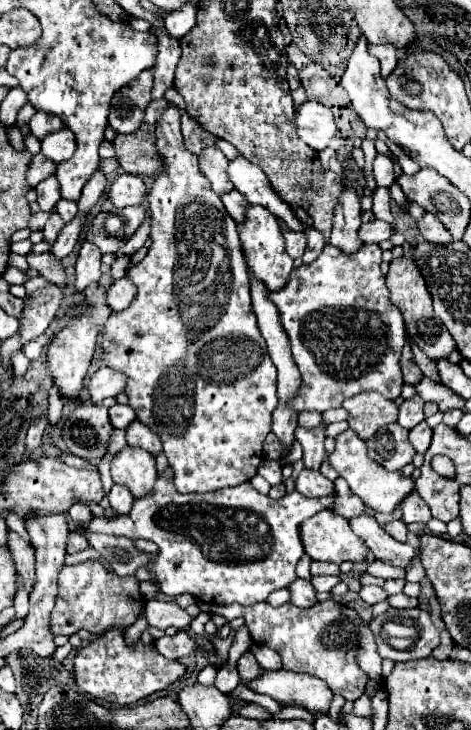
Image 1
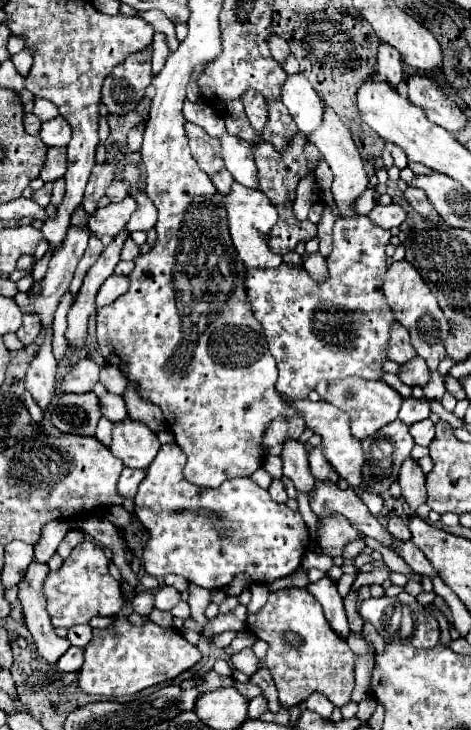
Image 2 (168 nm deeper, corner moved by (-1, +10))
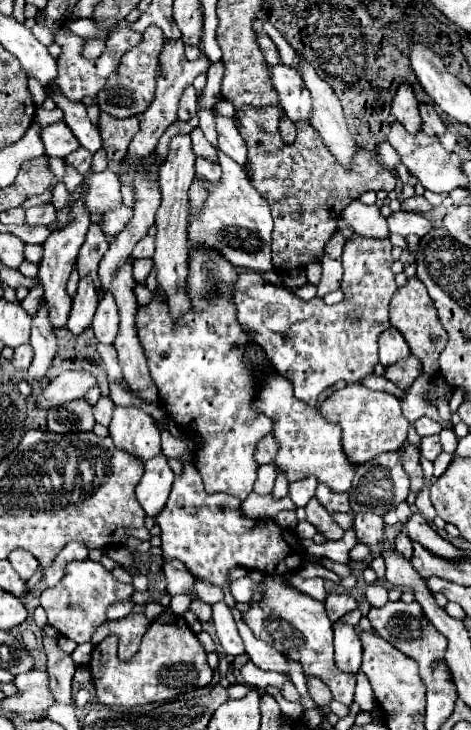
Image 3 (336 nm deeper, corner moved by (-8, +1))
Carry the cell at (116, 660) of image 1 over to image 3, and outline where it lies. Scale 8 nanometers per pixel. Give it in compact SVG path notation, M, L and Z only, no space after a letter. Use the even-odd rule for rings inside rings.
M162 613L158 619L154 619L142 637L138 653L130 661L120 661L116 653L118 653L118 637L110 635L100 645L94 647L92 661L90 661L90 673L92 673L94 687L96 687L96 699L98 699L98 703L108 705L108 707L112 707L112 705L132 707L132 705L146 705L152 701L164 701L164 699L182 695L186 691L204 687L212 681L212 669L206 661L206 651L204 651L202 643L198 641L196 633L186 625L182 615Z

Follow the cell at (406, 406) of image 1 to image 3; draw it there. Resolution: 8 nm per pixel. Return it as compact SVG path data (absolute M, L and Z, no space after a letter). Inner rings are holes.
M420 417L420 419L414 423L414 427L416 427L416 433L418 433L420 437L426 437L426 435L438 435L438 433L442 431L440 423L436 423L436 421L428 419L428 417Z

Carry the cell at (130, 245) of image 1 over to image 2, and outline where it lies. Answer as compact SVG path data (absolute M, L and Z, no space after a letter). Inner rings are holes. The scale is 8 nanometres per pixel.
M127 238L125 246L123 246L123 250L121 250L121 260L135 260L139 254L141 254L141 252L139 252L139 246L137 246L131 238Z

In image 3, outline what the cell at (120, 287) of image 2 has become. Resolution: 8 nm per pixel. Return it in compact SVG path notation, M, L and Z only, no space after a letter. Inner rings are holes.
M106 293L96 309L94 321L92 321L92 329L94 335L100 343L114 343L116 335L118 335L118 305L114 301L112 293Z

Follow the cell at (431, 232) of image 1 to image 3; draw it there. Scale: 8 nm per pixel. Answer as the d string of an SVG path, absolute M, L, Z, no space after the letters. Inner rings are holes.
M414 195L402 203L402 209L414 211L414 213L428 213L428 211L432 211L432 205L426 201L424 195Z

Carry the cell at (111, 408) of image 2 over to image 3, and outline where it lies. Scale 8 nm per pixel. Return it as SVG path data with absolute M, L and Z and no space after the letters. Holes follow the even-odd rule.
M102 397L102 399L94 405L94 417L96 417L96 421L108 427L110 421L112 421L114 407L116 407L116 405L110 401L110 397Z

